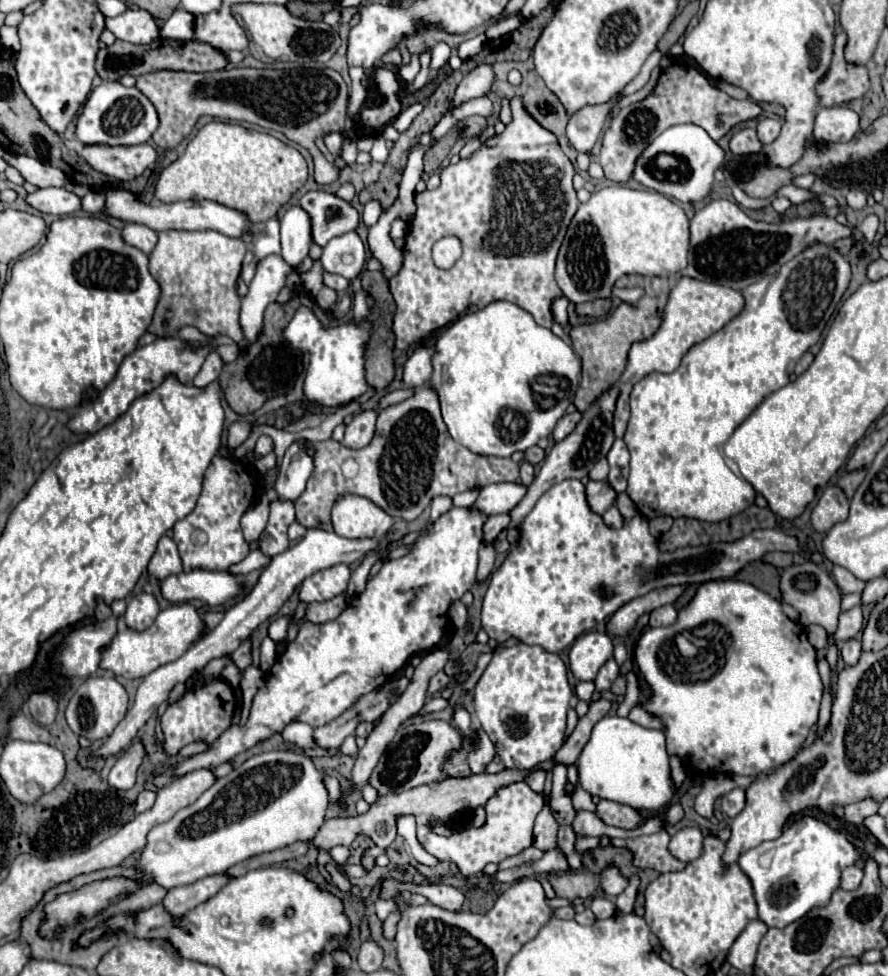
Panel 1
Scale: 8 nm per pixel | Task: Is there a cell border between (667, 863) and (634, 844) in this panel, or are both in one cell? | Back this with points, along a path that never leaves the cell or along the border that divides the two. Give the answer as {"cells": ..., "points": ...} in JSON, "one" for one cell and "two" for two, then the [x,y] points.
{"cells":"one","points":[[667,856],[649,854]]}

